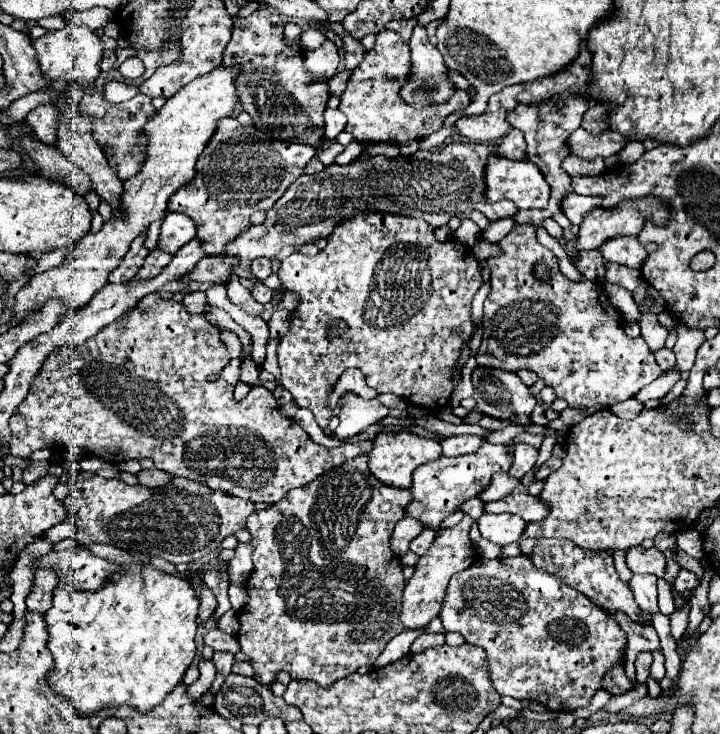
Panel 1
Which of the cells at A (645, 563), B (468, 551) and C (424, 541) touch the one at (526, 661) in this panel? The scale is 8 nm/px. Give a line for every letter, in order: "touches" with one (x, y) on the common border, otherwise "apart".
A: apart
B: touches (450, 579)
C: apart

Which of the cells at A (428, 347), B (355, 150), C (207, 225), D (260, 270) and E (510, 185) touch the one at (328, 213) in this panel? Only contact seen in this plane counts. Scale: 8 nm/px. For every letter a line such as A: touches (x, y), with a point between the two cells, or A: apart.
A: touches (382, 212)
B: touches (346, 164)
C: touches (284, 191)
D: touches (262, 256)
E: touches (483, 174)

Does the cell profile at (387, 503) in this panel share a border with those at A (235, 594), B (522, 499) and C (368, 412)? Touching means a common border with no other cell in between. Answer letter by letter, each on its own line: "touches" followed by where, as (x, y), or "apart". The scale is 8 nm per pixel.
A: touches (247, 597)
B: apart
C: apart

